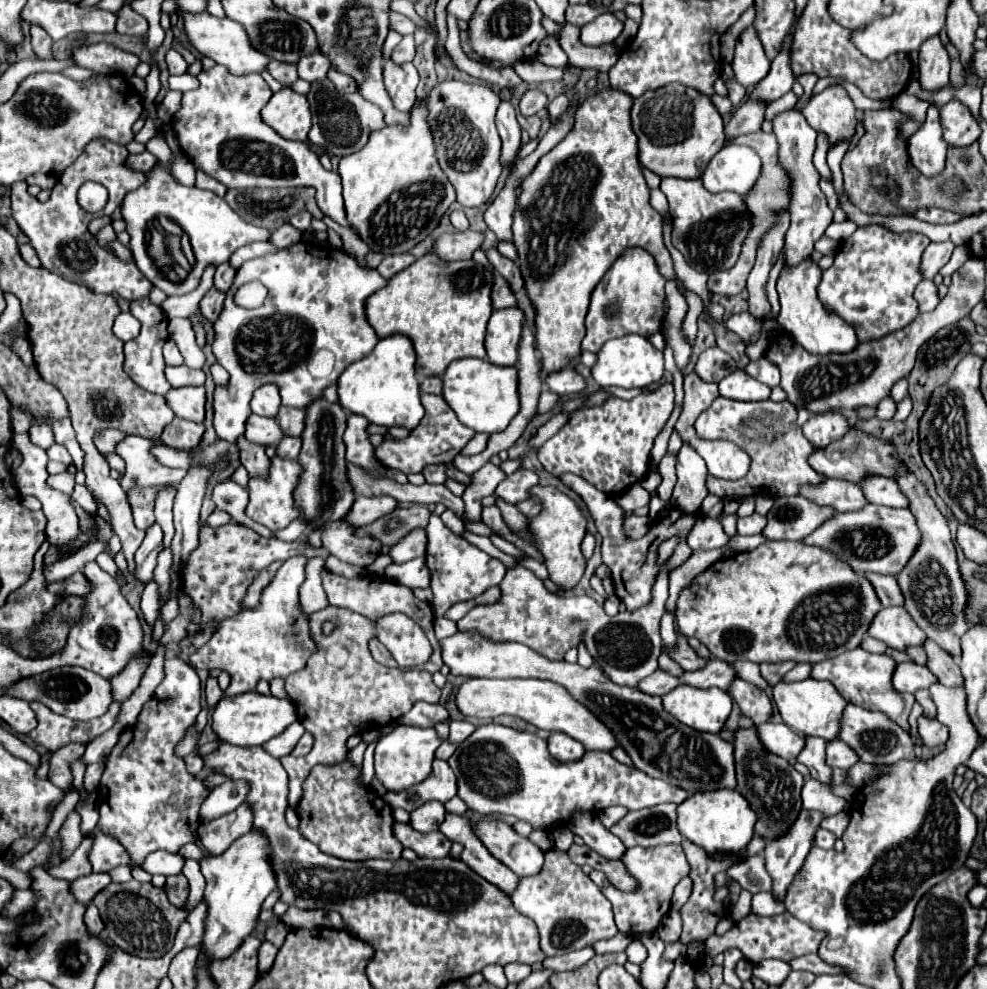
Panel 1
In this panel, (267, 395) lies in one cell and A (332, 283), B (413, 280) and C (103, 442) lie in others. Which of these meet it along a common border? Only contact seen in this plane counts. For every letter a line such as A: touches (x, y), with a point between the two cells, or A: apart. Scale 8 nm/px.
A: touches (261, 386)
B: apart
C: apart

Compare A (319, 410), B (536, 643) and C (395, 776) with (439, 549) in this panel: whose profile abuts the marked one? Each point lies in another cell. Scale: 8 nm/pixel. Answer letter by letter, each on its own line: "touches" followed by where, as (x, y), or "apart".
A: apart
B: touches (503, 577)
C: apart

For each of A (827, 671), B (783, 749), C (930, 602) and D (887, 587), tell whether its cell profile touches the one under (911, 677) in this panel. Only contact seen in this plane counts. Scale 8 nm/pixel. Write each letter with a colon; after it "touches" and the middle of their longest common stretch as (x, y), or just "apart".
A: touches (894, 687)
B: apart
C: apart
D: apart

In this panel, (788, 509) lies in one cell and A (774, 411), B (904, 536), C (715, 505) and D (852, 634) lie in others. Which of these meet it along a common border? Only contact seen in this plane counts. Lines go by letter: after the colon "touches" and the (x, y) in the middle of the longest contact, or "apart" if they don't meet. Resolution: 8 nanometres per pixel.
A: touches (786, 495)
B: touches (818, 527)
C: apart
D: touches (785, 539)

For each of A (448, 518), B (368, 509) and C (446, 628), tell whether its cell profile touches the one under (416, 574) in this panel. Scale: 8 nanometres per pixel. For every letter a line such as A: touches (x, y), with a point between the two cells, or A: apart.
A: apart
B: apart
C: apart

